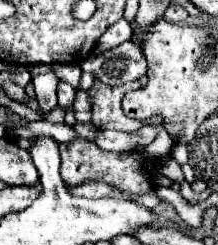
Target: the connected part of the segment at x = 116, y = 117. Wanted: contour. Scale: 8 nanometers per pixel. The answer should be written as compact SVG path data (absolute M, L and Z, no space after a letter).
M94 81L92 89L88 91L92 97L92 123L96 129L116 129L134 133L144 125L161 124L160 116L151 117L145 121L130 119L122 111L122 97L129 90L142 88L139 81L132 81L120 86L111 87L104 85L102 81Z

